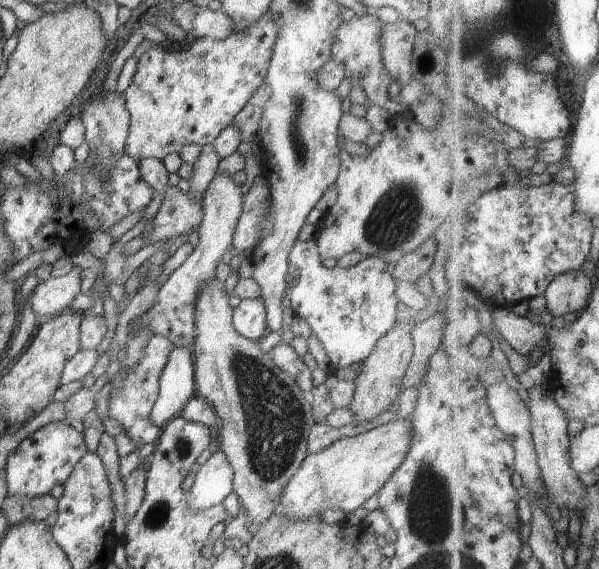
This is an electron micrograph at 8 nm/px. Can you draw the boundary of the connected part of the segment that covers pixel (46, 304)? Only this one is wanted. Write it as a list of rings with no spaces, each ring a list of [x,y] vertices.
[[[79,269],[64,276],[40,281],[29,297],[29,304],[36,315],[54,317],[69,309],[73,299],[81,293]]]

